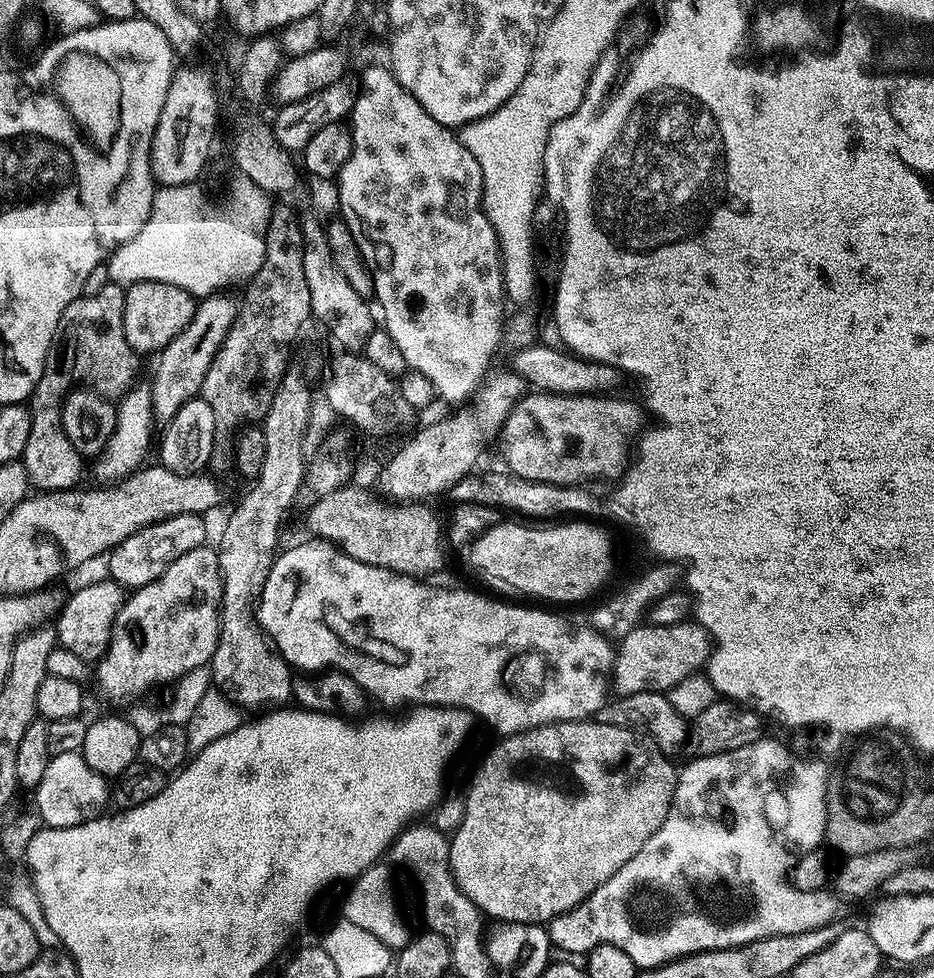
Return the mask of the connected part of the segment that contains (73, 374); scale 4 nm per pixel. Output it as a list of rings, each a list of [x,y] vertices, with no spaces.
[[[65,308],[62,317],[58,320],[51,348],[47,352],[43,376],[35,384],[28,399],[31,432],[20,462],[27,470],[29,483],[35,489],[64,491],[75,487],[81,481],[79,478],[82,474],[84,458],[72,448],[72,443],[66,438],[59,420],[59,412],[63,407],[64,397],[74,387],[82,385],[91,388],[95,384],[96,380],[92,380],[92,340],[76,340],[76,332],[68,328],[68,309]]]

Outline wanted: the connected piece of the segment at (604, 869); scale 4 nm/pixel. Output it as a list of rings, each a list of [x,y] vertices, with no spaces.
[[[596,718],[543,724],[525,732],[516,732],[513,736],[503,737],[499,742],[501,744],[496,744],[489,750],[488,757],[481,762],[480,769],[472,780],[472,789],[464,800],[464,817],[461,818],[456,833],[451,833],[450,836],[448,861],[456,885],[464,891],[466,898],[470,898],[470,902],[474,902],[474,906],[480,909],[485,917],[493,916],[493,921],[506,924],[544,926],[555,916],[569,912],[571,908],[577,908],[591,892],[602,886],[602,882],[606,882],[615,872],[622,870],[622,866],[626,866],[626,862],[630,862],[630,858],[634,858],[634,854],[642,850],[644,843],[655,834],[658,826],[662,826],[668,811],[672,808],[678,768],[668,761],[671,759],[665,753],[645,743],[633,729],[619,728],[617,724],[601,724]]]

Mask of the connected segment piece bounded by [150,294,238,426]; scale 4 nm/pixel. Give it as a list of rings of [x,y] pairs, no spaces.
[[[228,294],[205,296],[194,310],[194,318],[165,348],[160,349],[155,357],[156,369],[152,372],[152,418],[157,425],[163,426],[186,406],[186,402],[197,399],[202,386],[202,378],[206,378],[206,370],[210,370],[210,362],[214,362],[214,354],[222,346],[226,334],[236,317],[237,301],[231,300]]]

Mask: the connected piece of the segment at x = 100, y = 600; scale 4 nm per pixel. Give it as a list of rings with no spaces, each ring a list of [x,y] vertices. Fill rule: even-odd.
[[[111,578],[103,579],[82,585],[69,600],[65,599],[54,620],[58,644],[87,662],[99,661],[108,651],[116,615],[126,599],[125,589],[121,585]]]

